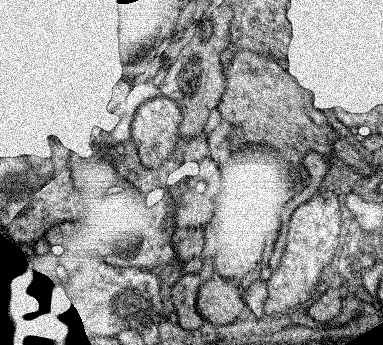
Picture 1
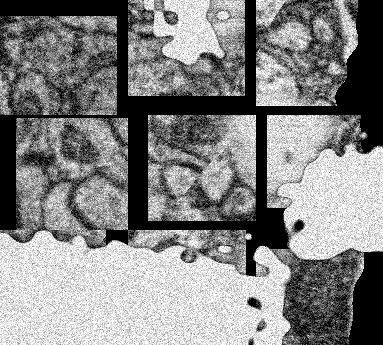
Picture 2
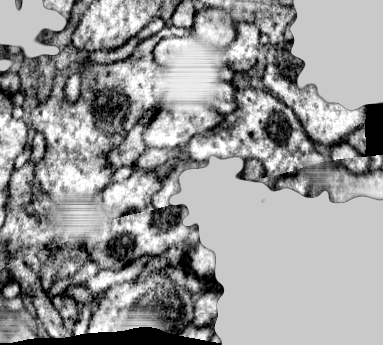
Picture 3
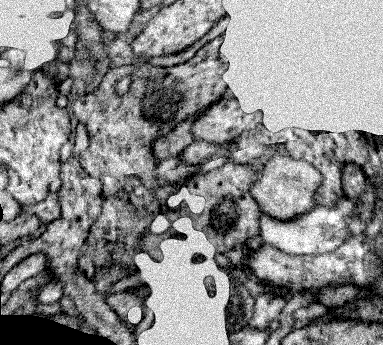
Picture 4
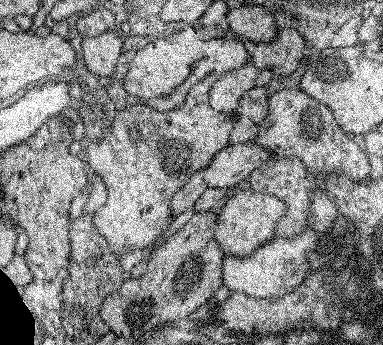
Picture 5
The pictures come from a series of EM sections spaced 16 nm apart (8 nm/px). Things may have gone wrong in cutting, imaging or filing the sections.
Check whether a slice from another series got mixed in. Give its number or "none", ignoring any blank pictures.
none

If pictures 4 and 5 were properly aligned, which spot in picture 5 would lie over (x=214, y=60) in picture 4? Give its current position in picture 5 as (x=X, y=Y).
(x=208, y=109)

